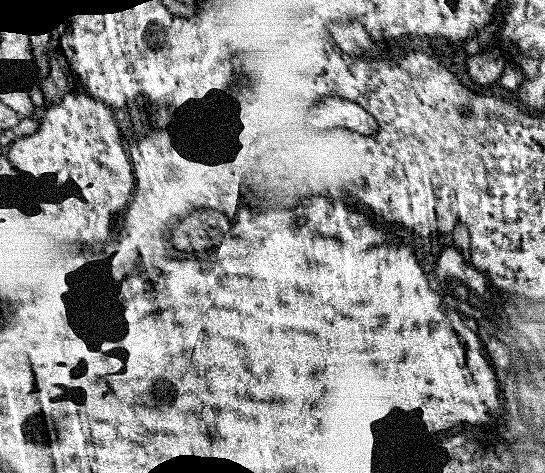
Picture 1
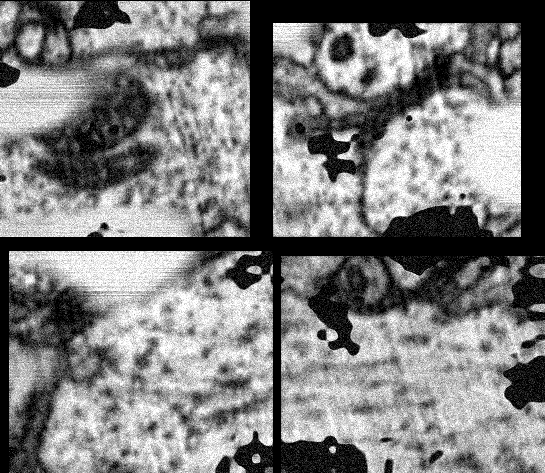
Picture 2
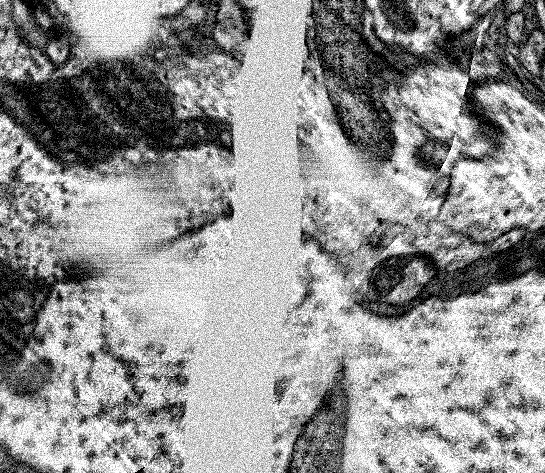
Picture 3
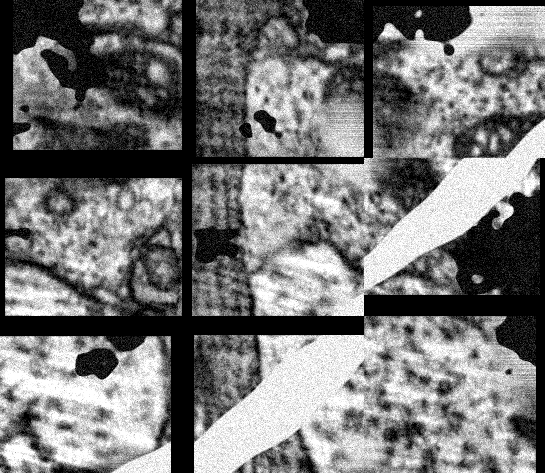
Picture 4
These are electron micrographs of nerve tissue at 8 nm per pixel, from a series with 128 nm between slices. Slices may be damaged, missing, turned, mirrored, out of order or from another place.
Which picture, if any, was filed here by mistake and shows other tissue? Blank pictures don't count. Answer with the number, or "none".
none

